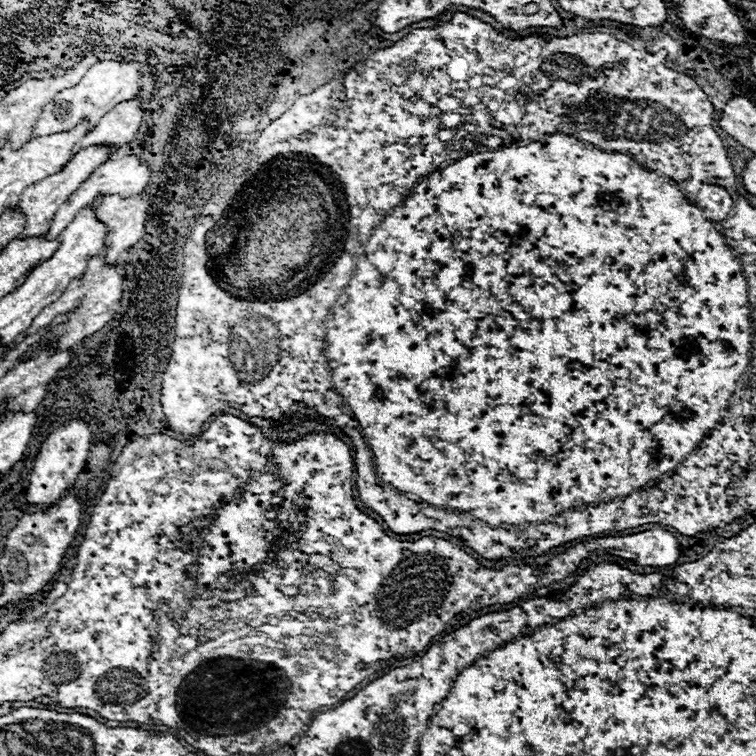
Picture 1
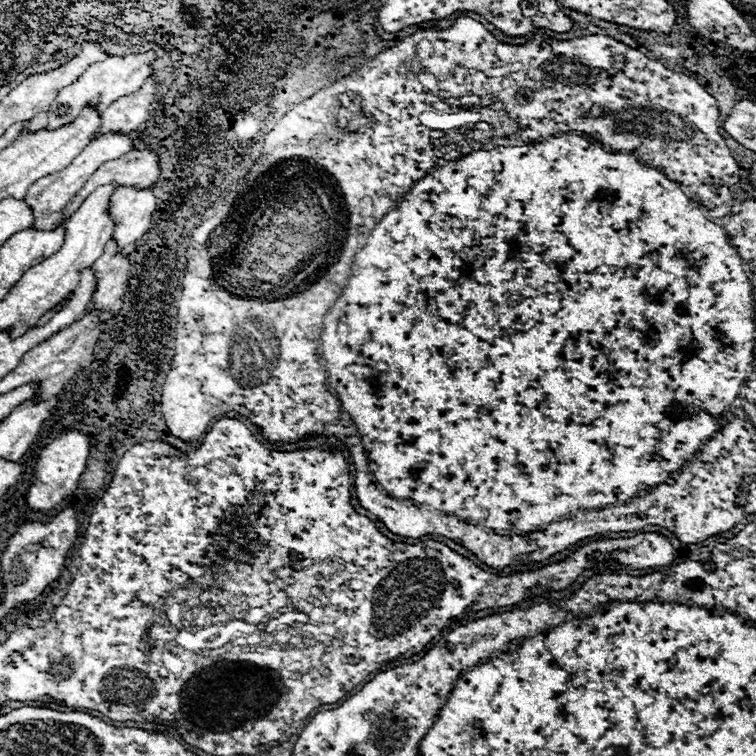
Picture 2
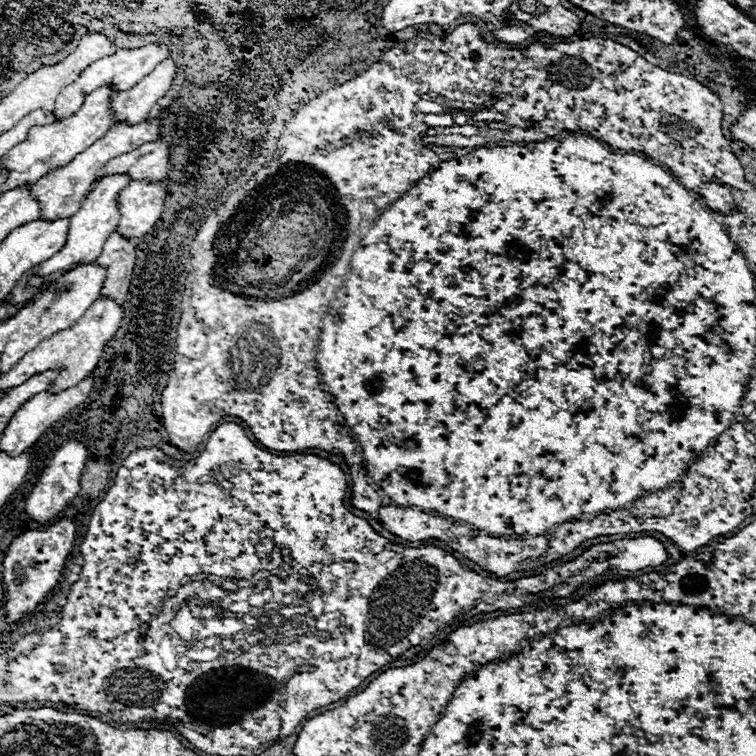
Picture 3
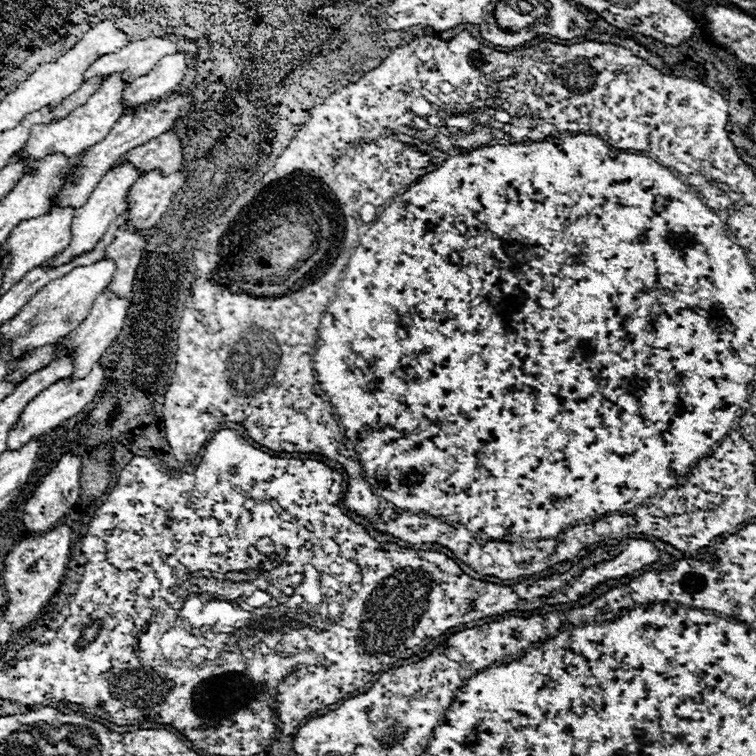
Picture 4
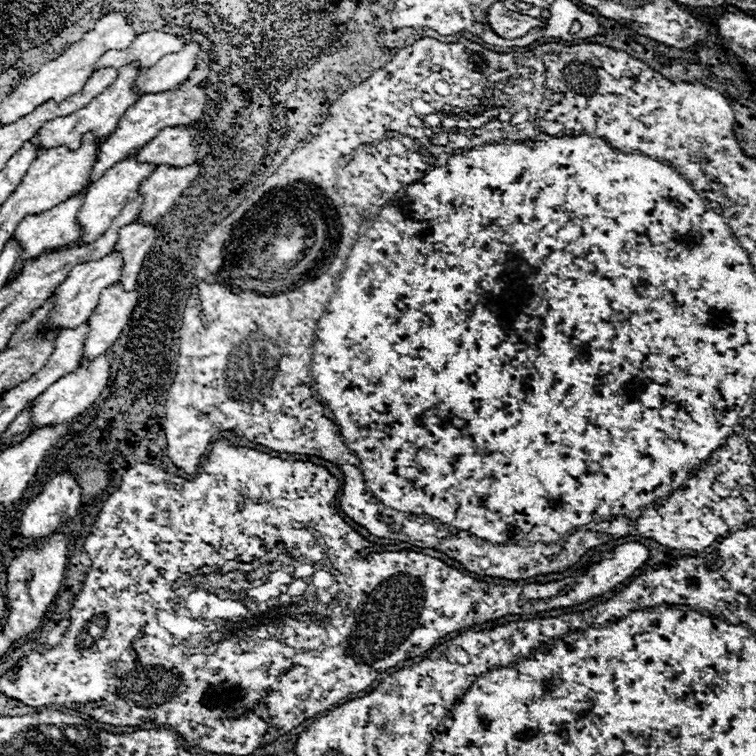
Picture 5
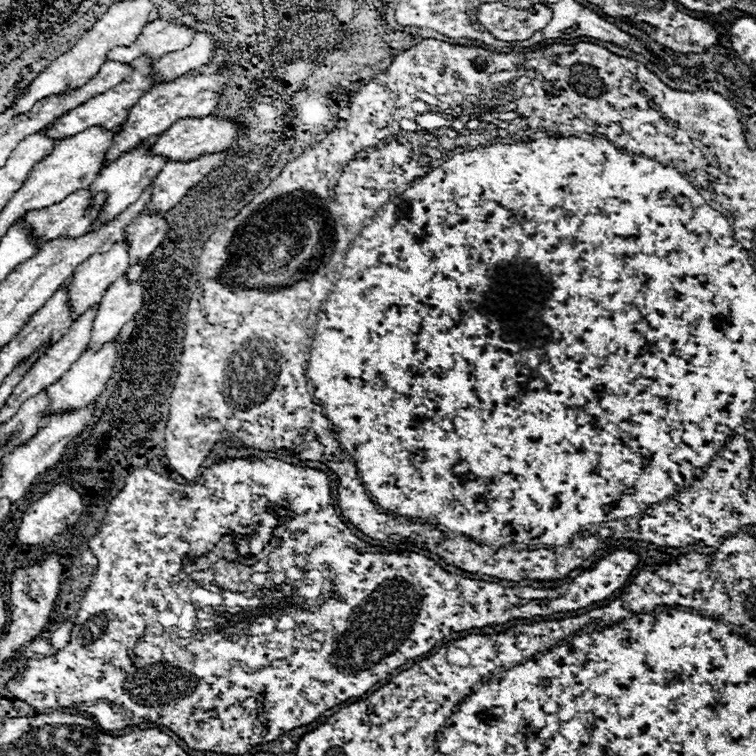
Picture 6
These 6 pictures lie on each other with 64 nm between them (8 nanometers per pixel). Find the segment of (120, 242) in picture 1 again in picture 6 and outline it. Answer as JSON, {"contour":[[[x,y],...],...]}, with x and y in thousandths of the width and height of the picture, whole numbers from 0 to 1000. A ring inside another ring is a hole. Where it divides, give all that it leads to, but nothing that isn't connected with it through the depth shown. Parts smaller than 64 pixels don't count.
{"contour":[[[283,201],[249,214],[222,214],[220,222],[214,222],[214,228],[201,241],[204,259],[198,267],[198,278],[222,280],[225,275],[230,275],[254,246],[259,246],[283,222],[294,220],[299,206],[302,201]]]}

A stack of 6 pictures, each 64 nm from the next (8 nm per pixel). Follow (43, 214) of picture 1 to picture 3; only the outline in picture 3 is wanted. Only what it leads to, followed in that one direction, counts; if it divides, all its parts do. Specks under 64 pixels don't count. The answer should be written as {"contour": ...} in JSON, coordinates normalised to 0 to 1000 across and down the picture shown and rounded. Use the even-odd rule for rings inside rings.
{"contour":[[[214,148],[206,156],[190,159],[185,164],[169,167],[167,161],[156,161],[146,169],[146,175],[140,175],[140,180],[135,180],[135,185],[127,185],[119,196],[114,196],[114,201],[106,201],[93,217],[74,222],[71,228],[61,230],[56,238],[50,238],[42,249],[42,257],[50,259],[53,270],[56,270],[56,288],[82,288],[82,286],[95,286],[98,280],[103,280],[103,275],[111,270],[111,265],[116,262],[127,228],[143,217],[148,209],[167,204],[198,185],[209,185],[212,180],[212,159],[214,159]]]}

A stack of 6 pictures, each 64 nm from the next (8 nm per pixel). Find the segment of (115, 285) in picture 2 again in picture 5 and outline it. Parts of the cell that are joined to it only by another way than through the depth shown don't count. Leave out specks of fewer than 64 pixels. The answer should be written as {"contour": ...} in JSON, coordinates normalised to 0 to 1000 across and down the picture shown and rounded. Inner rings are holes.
{"contour":[[[183,291],[159,304],[156,325],[151,325],[151,331],[161,333],[164,339],[164,354],[161,354],[159,373],[164,376],[167,384],[175,384],[180,378],[183,360],[190,349],[193,336],[201,331],[209,310],[212,307],[204,296],[190,296]]]}

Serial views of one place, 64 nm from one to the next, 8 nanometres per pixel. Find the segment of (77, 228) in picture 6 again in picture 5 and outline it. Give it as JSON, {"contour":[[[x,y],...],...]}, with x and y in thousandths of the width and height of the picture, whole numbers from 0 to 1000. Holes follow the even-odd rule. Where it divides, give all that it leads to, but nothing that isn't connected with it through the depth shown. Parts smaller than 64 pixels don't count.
{"contour":[[[98,257],[98,259],[93,259],[87,267],[71,272],[71,275],[66,275],[66,278],[61,278],[61,280],[34,286],[34,291],[29,291],[29,294],[21,299],[19,312],[26,317],[26,323],[32,323],[34,333],[32,333],[29,344],[24,344],[24,349],[19,352],[19,360],[13,360],[13,368],[16,368],[21,360],[26,360],[29,349],[32,349],[34,344],[48,341],[48,339],[56,336],[61,328],[69,331],[69,328],[77,328],[77,325],[85,325],[85,323],[90,323],[90,320],[103,317],[103,312],[106,312],[108,307],[106,307],[106,299],[103,299],[103,294],[101,294],[101,283],[103,283],[108,267],[111,267],[111,257]]]}

